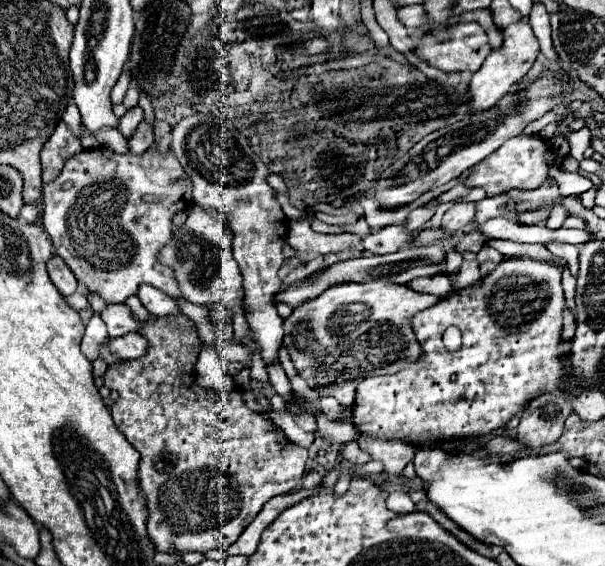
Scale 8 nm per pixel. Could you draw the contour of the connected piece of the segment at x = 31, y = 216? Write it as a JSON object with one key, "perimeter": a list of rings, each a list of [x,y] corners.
{"perimeter":[[[25,204],[21,210],[21,220],[25,220],[27,224],[37,224],[41,216],[41,208],[37,204]]]}

